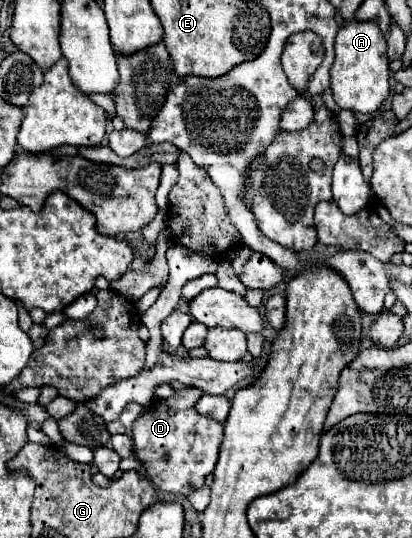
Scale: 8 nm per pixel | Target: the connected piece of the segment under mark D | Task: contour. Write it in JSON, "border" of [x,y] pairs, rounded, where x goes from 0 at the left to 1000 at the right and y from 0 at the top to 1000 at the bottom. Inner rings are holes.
{"border":[[[481,721],[427,725],[413,740],[374,740],[364,758],[320,788],[320,825],[330,851],[350,862],[359,888],[383,911],[461,918],[495,903],[505,881],[519,877],[544,792],[510,773],[476,766],[476,747],[495,729]]]}

